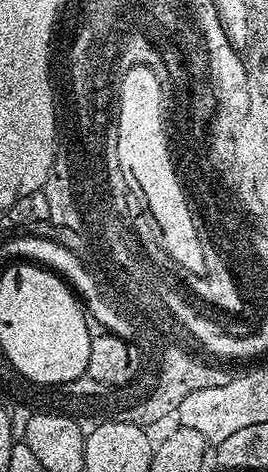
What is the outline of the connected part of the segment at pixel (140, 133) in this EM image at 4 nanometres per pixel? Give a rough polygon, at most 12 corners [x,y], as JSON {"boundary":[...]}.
{"boundary":[[145,65],[117,85],[119,161],[143,185],[167,249],[195,267],[199,243],[169,163],[163,84]]}

